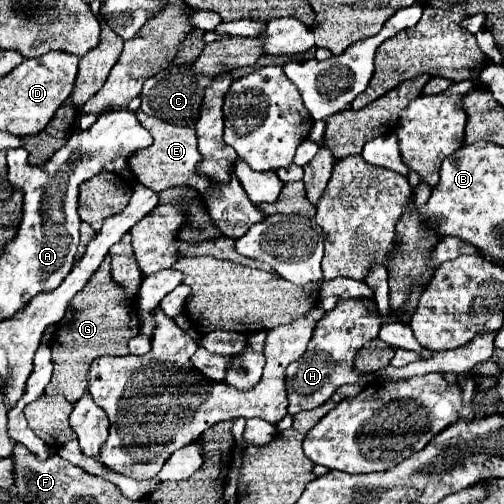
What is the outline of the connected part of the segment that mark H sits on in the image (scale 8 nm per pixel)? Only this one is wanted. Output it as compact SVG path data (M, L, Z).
M367 297L363 299L343 299L333 311L325 313L313 329L313 339L309 341L307 351L287 367L285 389L289 399L289 413L299 413L323 405L341 385L375 379L375 375L363 375L353 369L353 359L357 351L365 343L375 339L381 329L379 313L371 313Z

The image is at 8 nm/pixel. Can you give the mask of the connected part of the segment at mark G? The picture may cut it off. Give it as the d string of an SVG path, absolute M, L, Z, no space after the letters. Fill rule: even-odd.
M107 255L101 267L91 275L87 285L71 299L63 321L55 329L55 339L51 347L53 353L53 379L45 393L63 395L71 403L77 403L83 393L87 393L87 371L93 359L103 355L127 355L129 339L139 335L139 319L135 315L135 305L125 301L125 291L111 279L111 257Z

